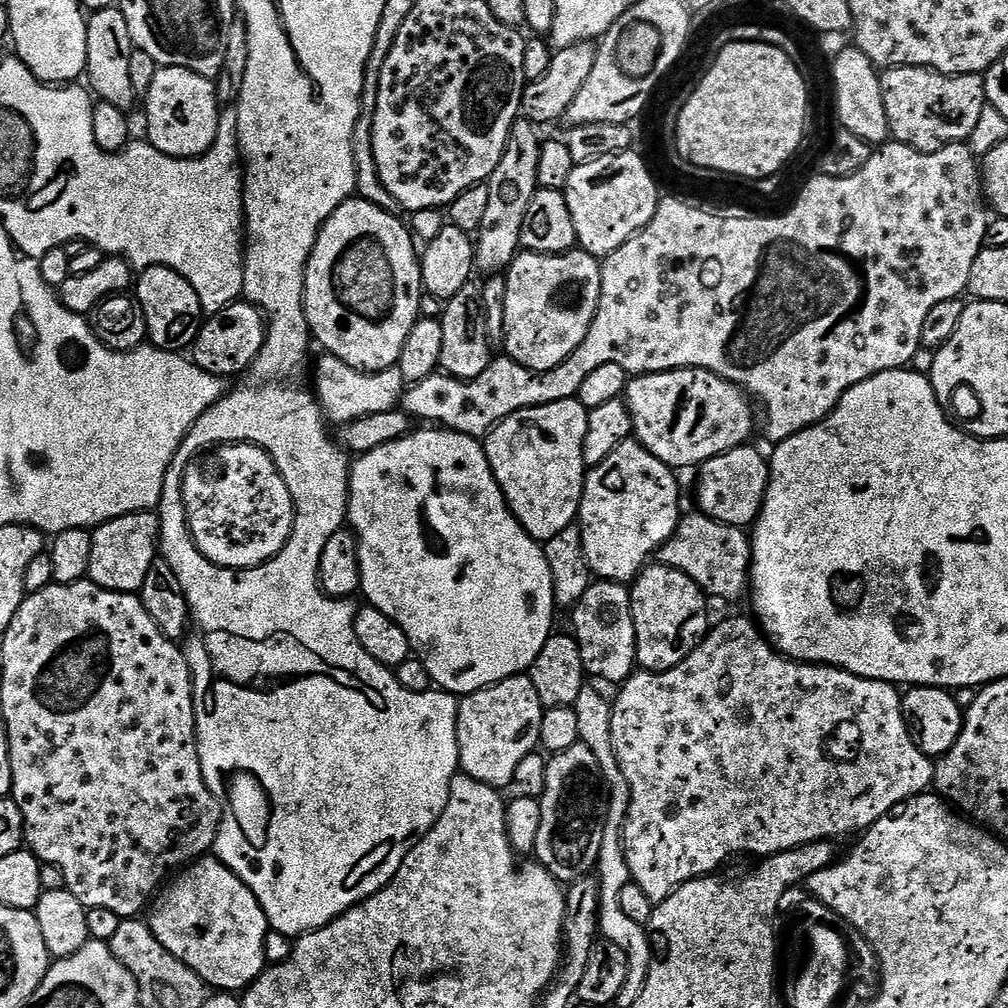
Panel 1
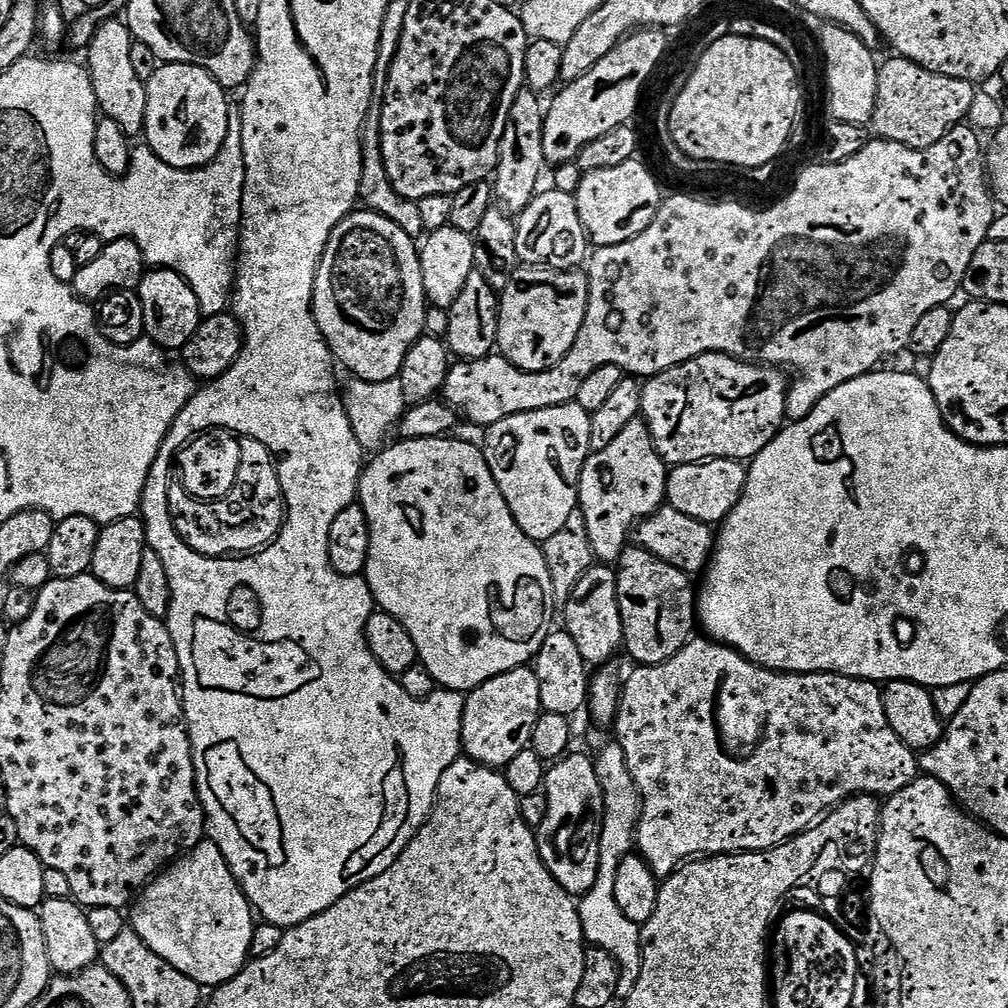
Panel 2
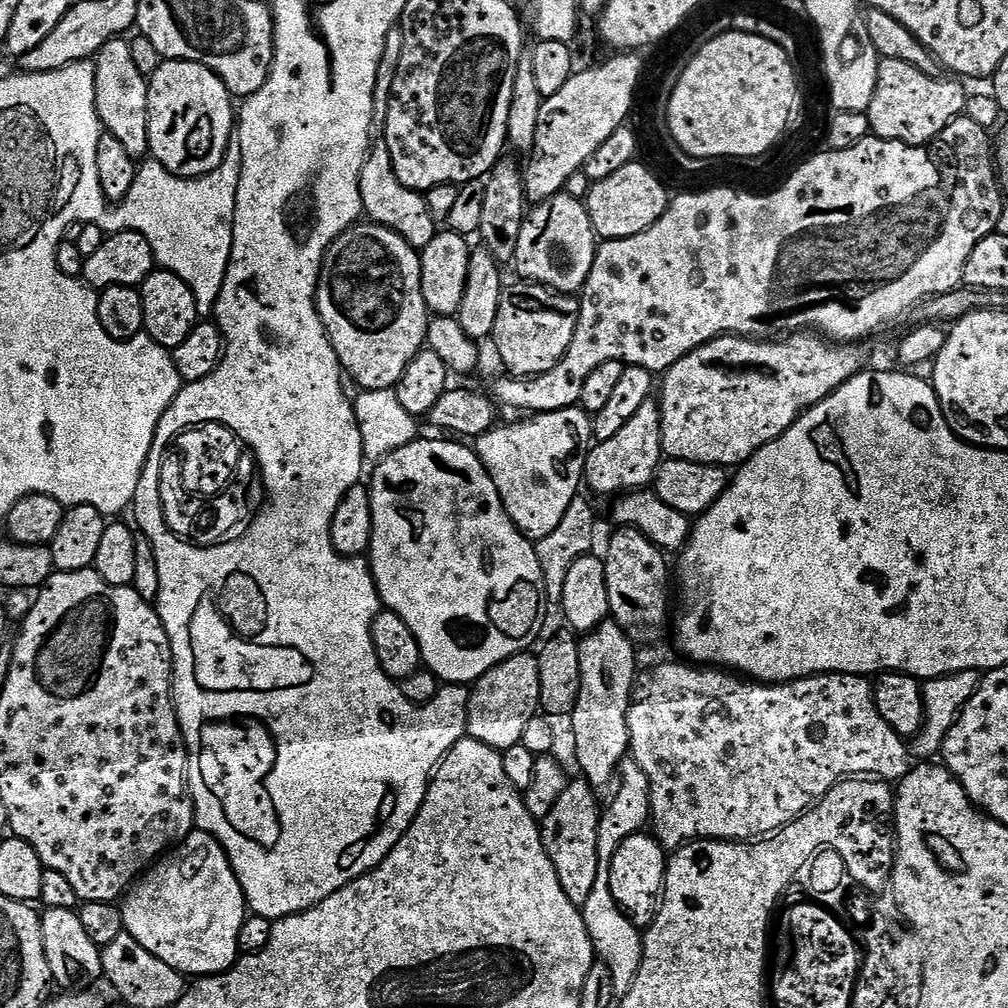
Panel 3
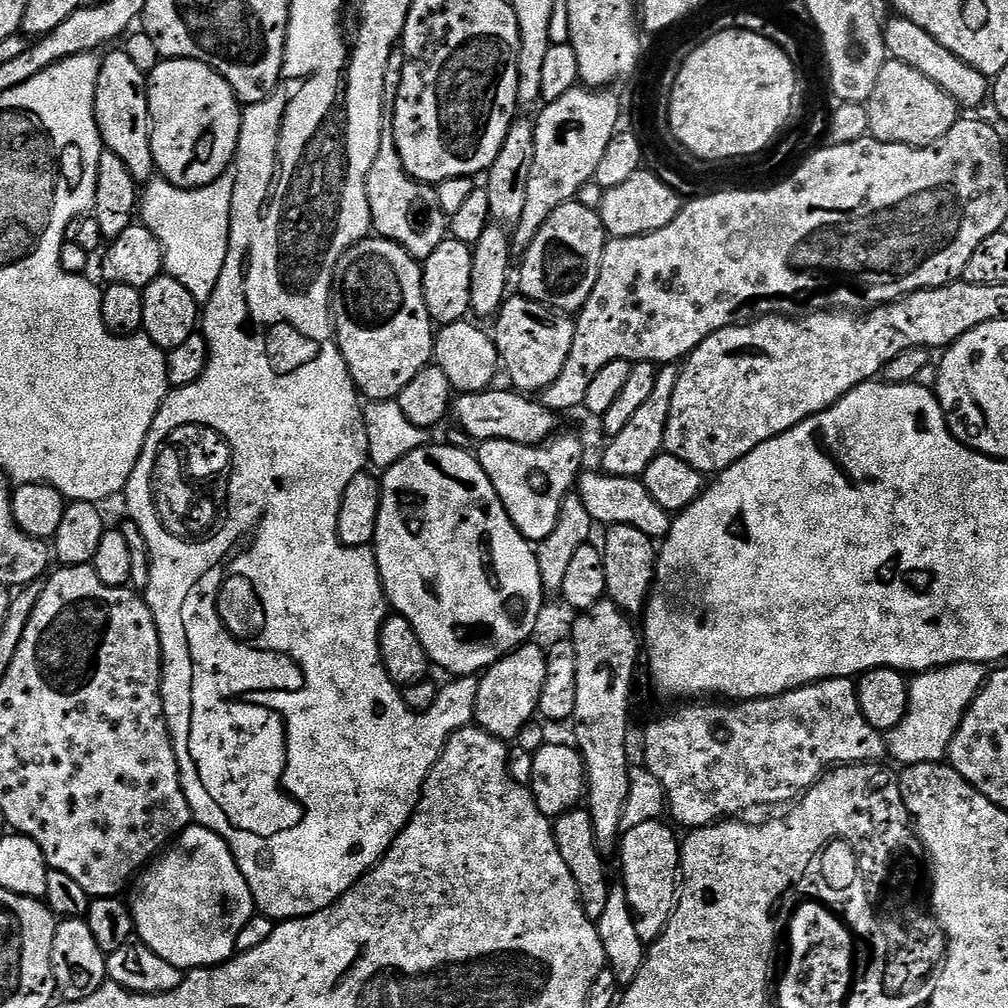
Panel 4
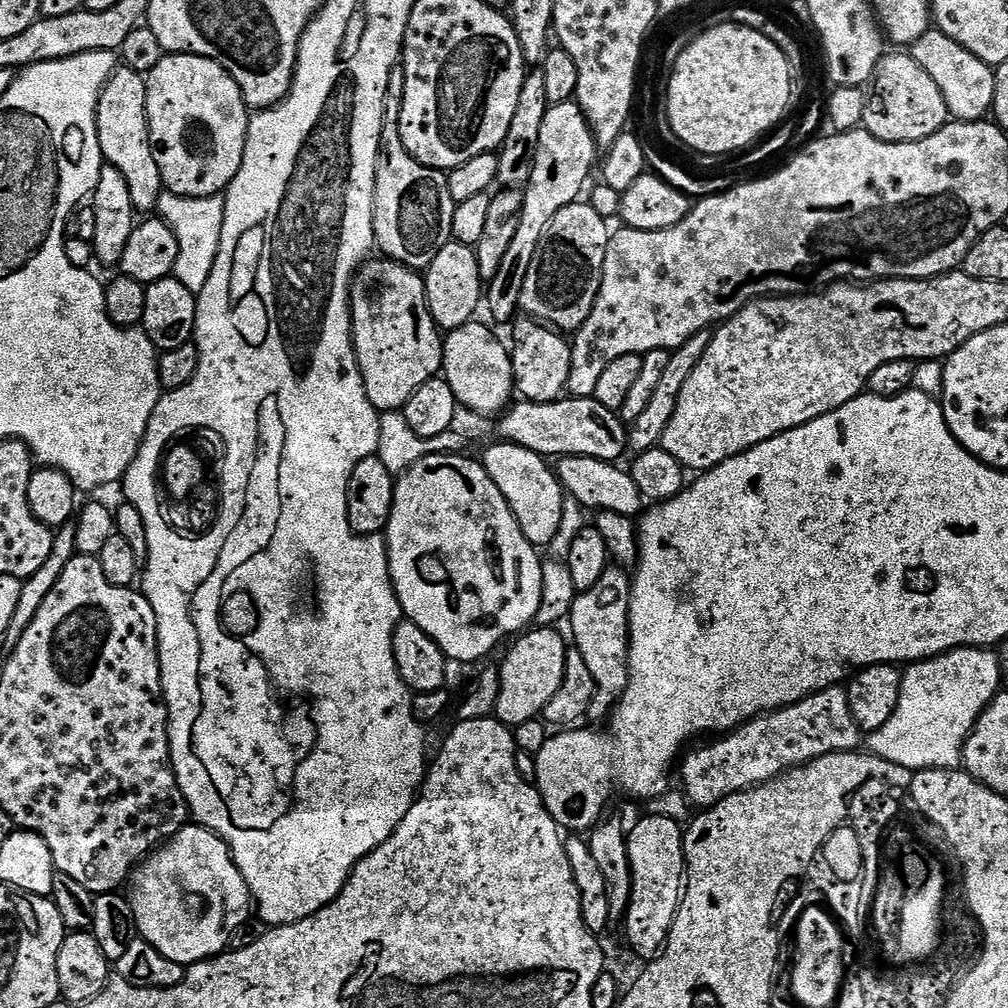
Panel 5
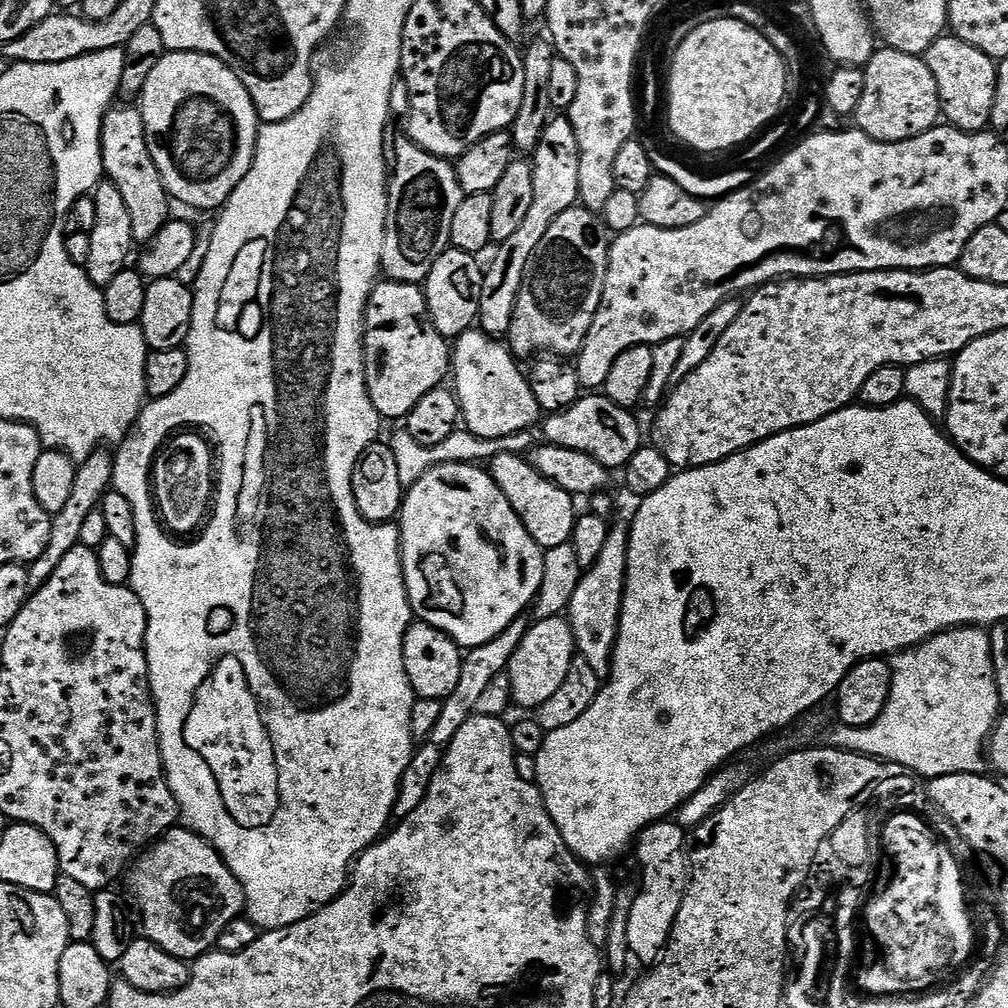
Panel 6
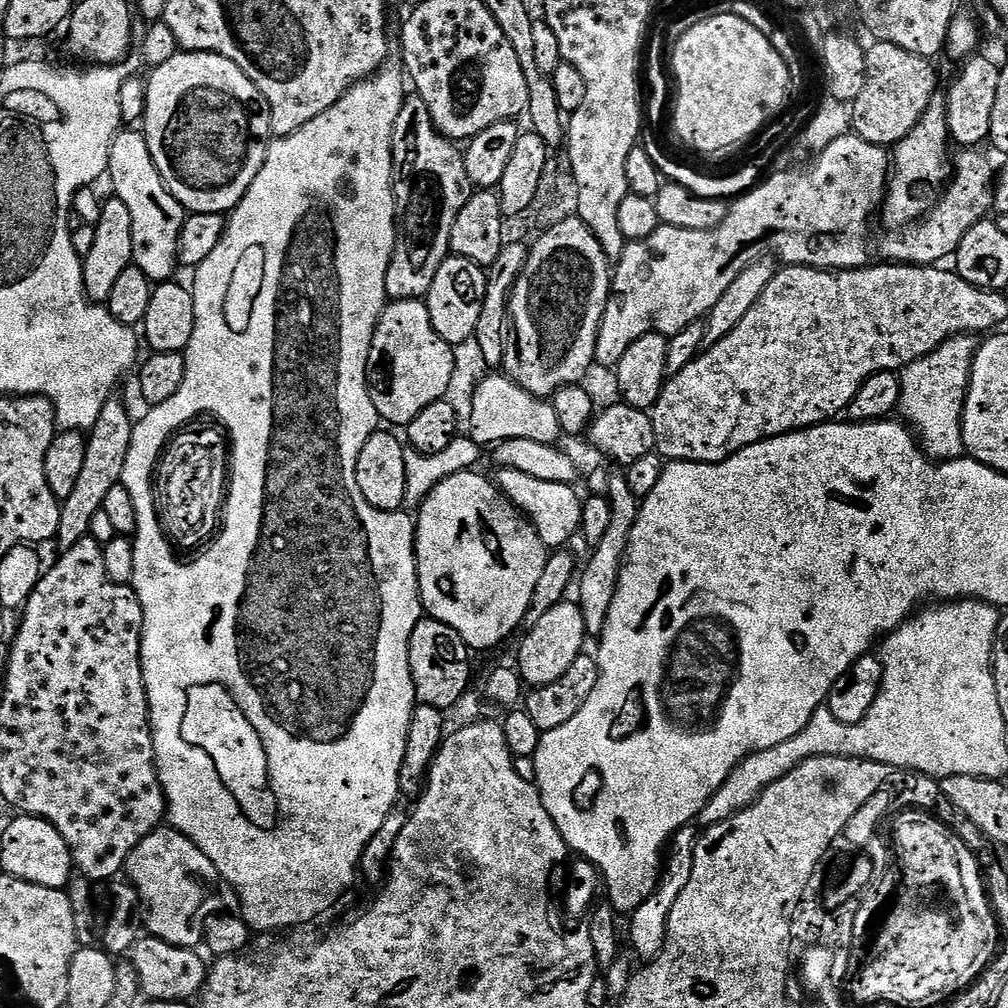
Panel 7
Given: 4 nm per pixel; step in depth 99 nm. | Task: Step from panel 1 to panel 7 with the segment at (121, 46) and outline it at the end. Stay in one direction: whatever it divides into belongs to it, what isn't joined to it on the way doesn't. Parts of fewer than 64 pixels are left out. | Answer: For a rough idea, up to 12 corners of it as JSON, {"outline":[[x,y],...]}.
{"outline":[[121,130],[107,179],[126,202],[132,262],[168,282],[186,210],[150,158],[143,131]]}

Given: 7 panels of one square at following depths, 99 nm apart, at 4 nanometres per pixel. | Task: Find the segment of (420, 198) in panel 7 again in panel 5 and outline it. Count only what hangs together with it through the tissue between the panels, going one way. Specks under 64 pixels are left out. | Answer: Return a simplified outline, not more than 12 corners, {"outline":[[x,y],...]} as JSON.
{"outline":[[390,70],[374,234],[426,270],[452,240],[448,177],[402,146],[404,70]]}

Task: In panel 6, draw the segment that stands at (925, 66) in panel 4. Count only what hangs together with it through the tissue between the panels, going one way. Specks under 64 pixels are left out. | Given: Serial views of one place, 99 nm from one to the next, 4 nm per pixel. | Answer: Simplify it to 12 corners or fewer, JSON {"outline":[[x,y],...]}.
{"outline":[[951,34],[922,58],[943,119],[992,123],[997,61]]}

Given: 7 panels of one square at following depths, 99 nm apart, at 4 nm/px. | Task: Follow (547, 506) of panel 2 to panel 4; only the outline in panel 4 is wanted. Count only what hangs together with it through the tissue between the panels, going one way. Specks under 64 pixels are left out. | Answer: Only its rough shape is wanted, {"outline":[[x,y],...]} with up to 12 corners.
{"outline":[[576,440],[475,449],[530,542],[558,523],[581,475]]}

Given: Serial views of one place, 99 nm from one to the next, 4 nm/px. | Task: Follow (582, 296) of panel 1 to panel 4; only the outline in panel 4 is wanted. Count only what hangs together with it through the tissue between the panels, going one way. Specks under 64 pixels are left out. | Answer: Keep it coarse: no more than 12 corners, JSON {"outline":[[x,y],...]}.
{"outline":[[512,294],[494,317],[499,363],[521,394],[562,374],[576,321]]}

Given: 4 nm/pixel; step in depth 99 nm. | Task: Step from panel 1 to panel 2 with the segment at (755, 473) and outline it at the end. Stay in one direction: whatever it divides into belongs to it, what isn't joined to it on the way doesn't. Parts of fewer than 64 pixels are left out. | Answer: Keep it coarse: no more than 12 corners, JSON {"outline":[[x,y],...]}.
{"outline":[[739,460],[677,464],[666,504],[719,526],[747,481]]}

